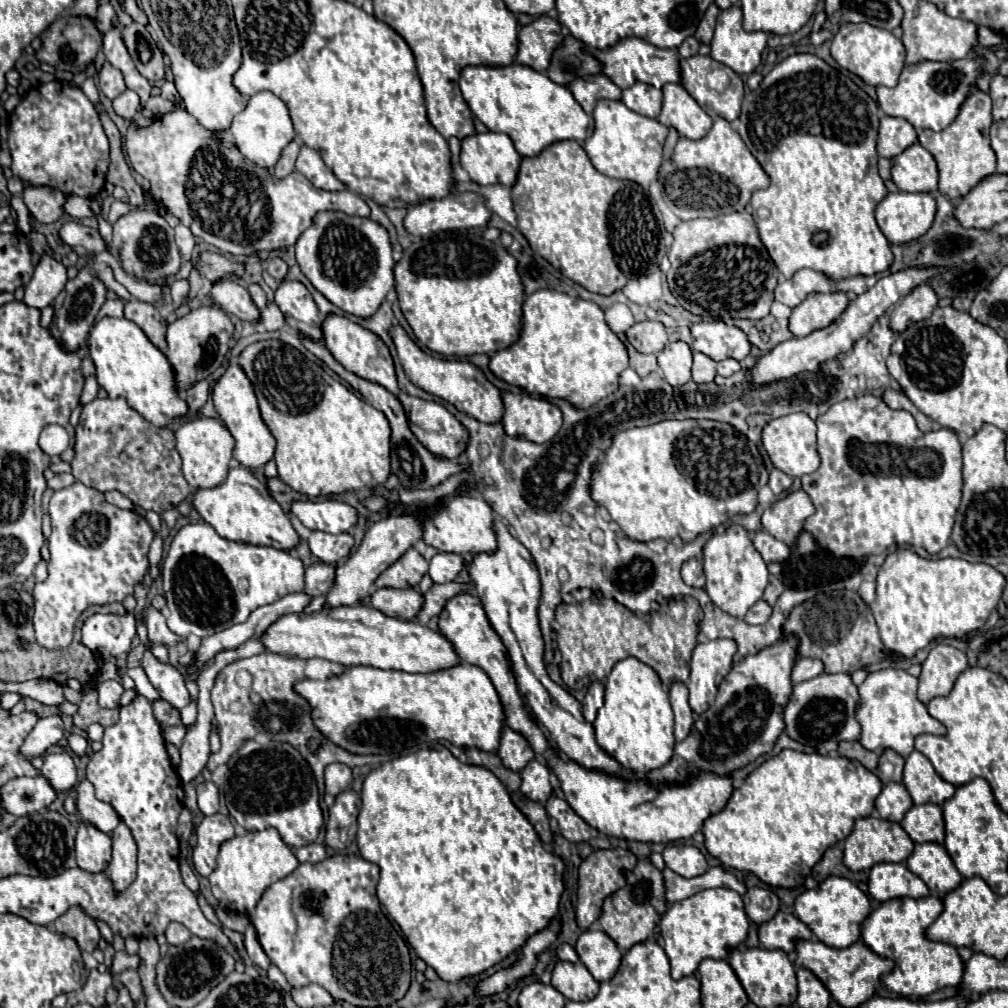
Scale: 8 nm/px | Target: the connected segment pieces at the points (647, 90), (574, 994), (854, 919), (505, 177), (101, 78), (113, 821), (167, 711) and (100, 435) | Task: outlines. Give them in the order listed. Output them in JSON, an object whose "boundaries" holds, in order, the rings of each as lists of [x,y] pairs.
{"boundaries":[[[[636,82],[632,88],[626,88],[622,92],[622,102],[636,114],[658,118],[662,108],[662,92],[648,84]]],[[[558,962],[552,970],[552,986],[566,998],[566,1000],[592,1000],[600,988],[588,968],[578,962]]],[[[828,876],[818,888],[802,892],[794,902],[796,916],[814,932],[814,936],[832,948],[848,948],[862,936],[862,922],[870,916],[872,904],[868,896],[848,878]]],[[[486,132],[486,134],[474,134],[464,138],[462,152],[460,152],[460,164],[470,174],[470,178],[480,186],[494,186],[496,182],[512,188],[516,184],[516,176],[520,170],[522,156],[516,152],[514,142],[506,134]]],[[[108,62],[104,64],[102,72],[98,74],[98,86],[100,86],[100,90],[102,90],[110,100],[118,98],[118,96],[126,90],[122,72],[116,70],[116,68],[112,68]]],[[[88,780],[80,782],[76,792],[78,792],[76,808],[78,808],[84,822],[96,826],[98,830],[102,830],[106,834],[112,832],[116,828],[116,824],[120,824],[120,818],[118,818],[116,810],[110,804],[102,802],[94,796],[94,786]]],[[[158,700],[158,702],[154,702],[154,704],[152,704],[152,708],[154,708],[154,716],[156,716],[156,720],[158,720],[160,724],[164,724],[164,726],[180,724],[178,712],[176,712],[172,706],[168,706],[164,700]]],[[[96,398],[96,400],[84,404],[80,422],[76,426],[74,460],[70,462],[70,466],[72,466],[72,476],[78,482],[82,482],[94,490],[100,490],[100,492],[118,490],[124,496],[128,496],[134,502],[134,506],[138,506],[142,510],[154,510],[158,514],[162,514],[164,510],[176,508],[192,492],[180,470],[180,456],[174,448],[174,432],[168,428],[152,426],[138,412],[134,412],[126,404],[124,398],[116,398],[116,400]]]]}

